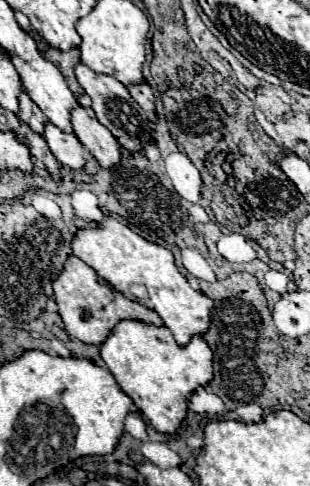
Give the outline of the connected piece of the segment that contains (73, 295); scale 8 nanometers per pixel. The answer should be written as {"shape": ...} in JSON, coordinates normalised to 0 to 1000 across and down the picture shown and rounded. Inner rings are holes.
{"shape":[[[245,527],[219,531],[194,572],[174,580],[174,613],[181,613],[187,642],[200,650],[213,683],[226,691],[265,700],[271,708],[303,708],[303,712],[335,708],[342,695],[355,691],[361,675],[394,658],[452,658],[471,667],[523,671],[516,650],[497,638],[484,638],[432,617],[413,617],[394,605],[374,605],[348,584],[329,584],[316,576],[316,564],[284,543],[271,543]]]}

